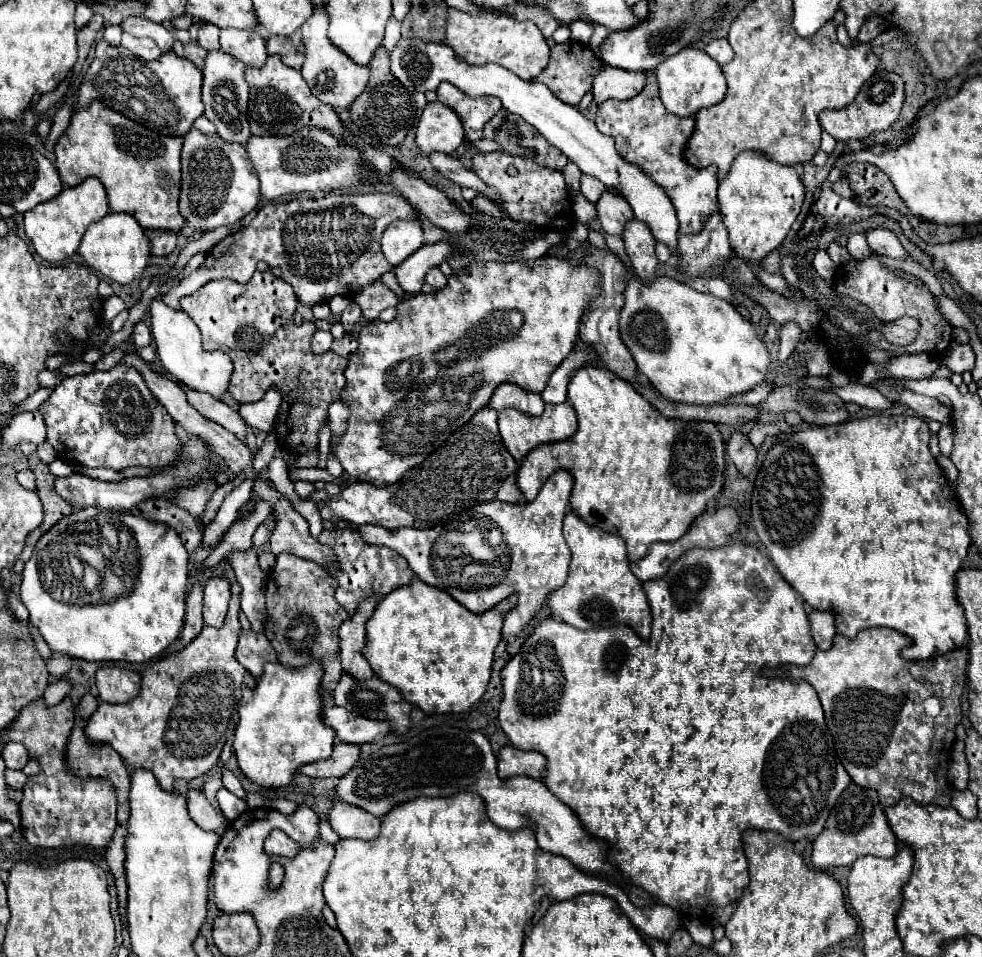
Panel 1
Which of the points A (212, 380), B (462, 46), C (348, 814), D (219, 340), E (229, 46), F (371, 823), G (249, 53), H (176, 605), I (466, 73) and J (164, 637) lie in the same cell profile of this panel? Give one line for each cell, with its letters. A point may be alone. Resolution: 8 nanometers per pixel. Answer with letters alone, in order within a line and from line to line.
A
B
C F
D
E G
H J
I

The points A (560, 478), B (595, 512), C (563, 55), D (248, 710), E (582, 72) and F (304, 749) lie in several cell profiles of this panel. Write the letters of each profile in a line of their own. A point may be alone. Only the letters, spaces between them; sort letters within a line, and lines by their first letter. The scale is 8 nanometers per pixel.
A
B
C E
D F

